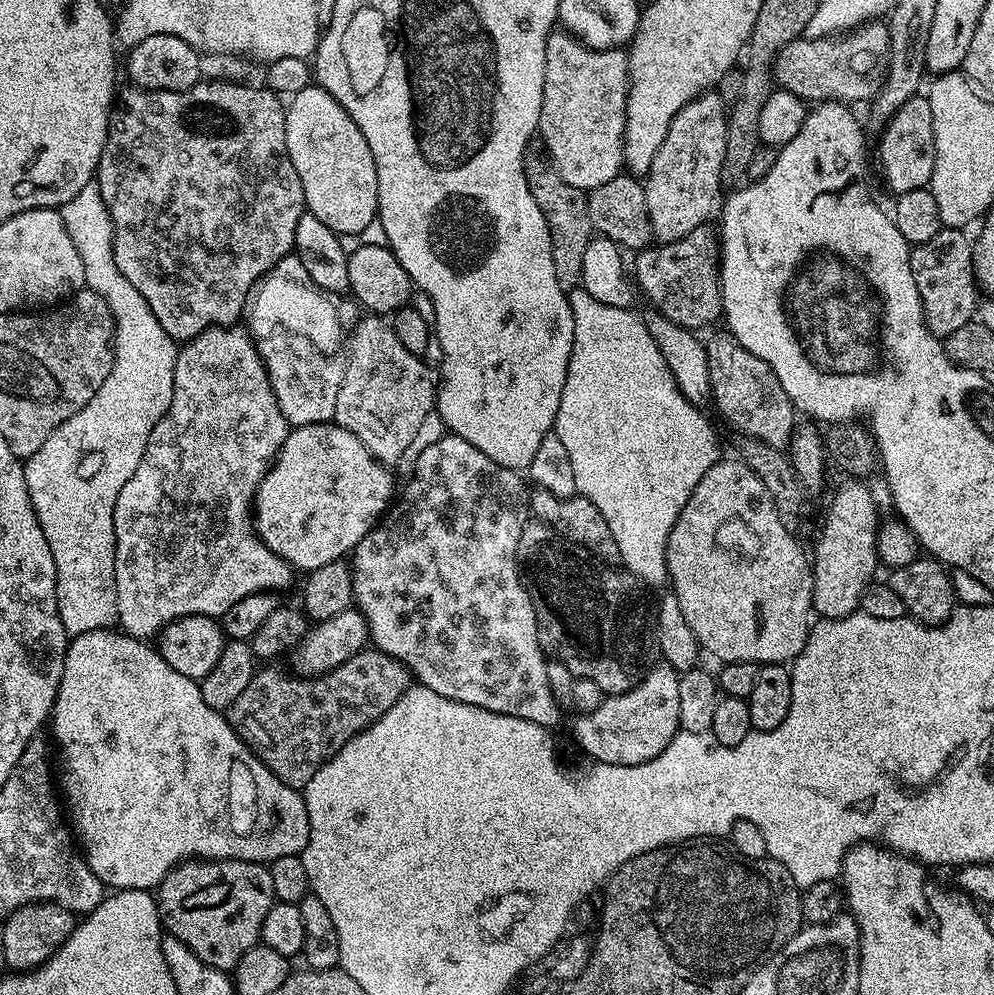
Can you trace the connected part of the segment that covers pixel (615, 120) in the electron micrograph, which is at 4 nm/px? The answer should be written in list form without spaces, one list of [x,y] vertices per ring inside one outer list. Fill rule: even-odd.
[[[563,30],[548,35],[538,136],[548,159],[570,186],[591,190],[621,175],[627,97],[628,54],[624,48],[587,48]]]

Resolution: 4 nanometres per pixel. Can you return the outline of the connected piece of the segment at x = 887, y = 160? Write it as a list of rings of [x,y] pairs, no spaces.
[[[927,95],[911,96],[892,119],[883,125],[880,136],[880,172],[892,194],[918,190],[931,185],[936,161],[934,150],[934,114],[930,114]]]

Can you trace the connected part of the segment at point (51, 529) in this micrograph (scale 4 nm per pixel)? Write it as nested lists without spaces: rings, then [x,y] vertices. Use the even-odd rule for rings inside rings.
[[[93,182],[82,186],[82,190],[78,190],[78,194],[74,194],[74,198],[70,198],[70,202],[60,205],[58,211],[62,222],[66,222],[66,234],[70,234],[70,242],[74,242],[74,247],[78,249],[78,255],[82,258],[85,285],[98,294],[102,294],[102,298],[106,298],[106,306],[110,306],[110,314],[116,323],[116,339],[112,349],[112,369],[106,382],[102,382],[102,386],[98,386],[98,394],[94,394],[94,398],[90,398],[90,402],[86,402],[86,406],[82,406],[82,410],[78,410],[78,414],[74,414],[74,418],[62,422],[62,426],[58,426],[58,430],[54,430],[54,434],[50,434],[50,438],[46,438],[46,442],[42,442],[38,454],[31,456],[24,464],[24,477],[30,494],[32,509],[42,526],[42,534],[46,534],[46,542],[50,542],[50,554],[54,554],[58,614],[62,618],[62,626],[68,631],[69,637],[74,637],[78,634],[86,634],[90,630],[112,628],[117,623],[118,598],[116,597],[116,579],[114,578],[114,550],[116,549],[114,506],[118,502],[118,494],[122,494],[122,486],[126,486],[126,482],[130,482],[130,478],[134,478],[134,470],[138,470],[138,462],[142,462],[142,454],[146,450],[154,426],[168,412],[174,394],[174,366],[176,365],[178,344],[177,341],[170,338],[170,334],[166,334],[166,330],[162,328],[162,322],[158,322],[158,318],[154,318],[154,310],[150,310],[146,298],[142,298],[142,294],[138,294],[138,290],[134,290],[130,278],[126,278],[126,274],[122,274],[122,270],[118,270],[112,257],[112,219],[106,210],[106,202],[102,202],[102,194],[97,184]]]

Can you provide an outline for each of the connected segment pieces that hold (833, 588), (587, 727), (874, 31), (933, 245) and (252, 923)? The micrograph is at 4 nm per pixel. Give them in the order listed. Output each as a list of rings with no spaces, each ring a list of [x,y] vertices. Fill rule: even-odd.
[[[860,478],[845,479],[845,484],[836,488],[832,501],[828,504],[828,513],[824,516],[824,529],[816,540],[816,556],[811,557],[812,566],[812,611],[817,617],[826,620],[837,620],[854,614],[864,603],[864,593],[873,583],[878,557],[876,555],[876,500],[867,488],[865,481]]]
[[[657,662],[648,669],[648,672],[628,692],[617,696],[609,695],[598,706],[598,710],[585,712],[577,715],[576,740],[580,748],[597,764],[641,764],[652,760],[670,746],[670,742],[681,731],[680,719],[678,718],[678,682],[681,673],[665,662]]]
[[[866,22],[843,34],[820,40],[799,39],[780,48],[772,61],[772,78],[777,89],[792,92],[805,102],[839,102],[857,106],[870,102],[888,77],[890,34],[884,22]]]
[[[941,227],[930,242],[915,245],[910,251],[910,270],[924,307],[924,321],[935,336],[945,337],[966,326],[978,308],[978,285],[972,275],[972,246],[959,228]]]
[[[186,860],[171,868],[158,886],[158,907],[163,931],[178,938],[206,966],[214,966],[220,972],[231,973],[238,966],[242,954],[261,943],[260,931],[266,914],[277,903],[274,882],[268,868],[252,864],[249,860]]]

